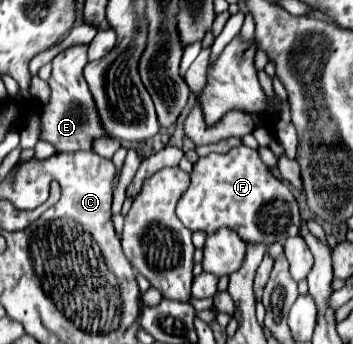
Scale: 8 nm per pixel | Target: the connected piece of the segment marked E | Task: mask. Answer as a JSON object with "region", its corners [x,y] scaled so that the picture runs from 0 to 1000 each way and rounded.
{"region":[[[241,128],[195,134],[190,145],[167,151],[144,186],[150,186],[150,215],[139,227],[144,285],[133,302],[110,308],[110,360],[116,360],[110,401],[144,413],[161,442],[258,436],[275,401],[309,401],[309,395],[286,366],[275,308],[235,227],[235,192],[246,186],[246,134]]]}

